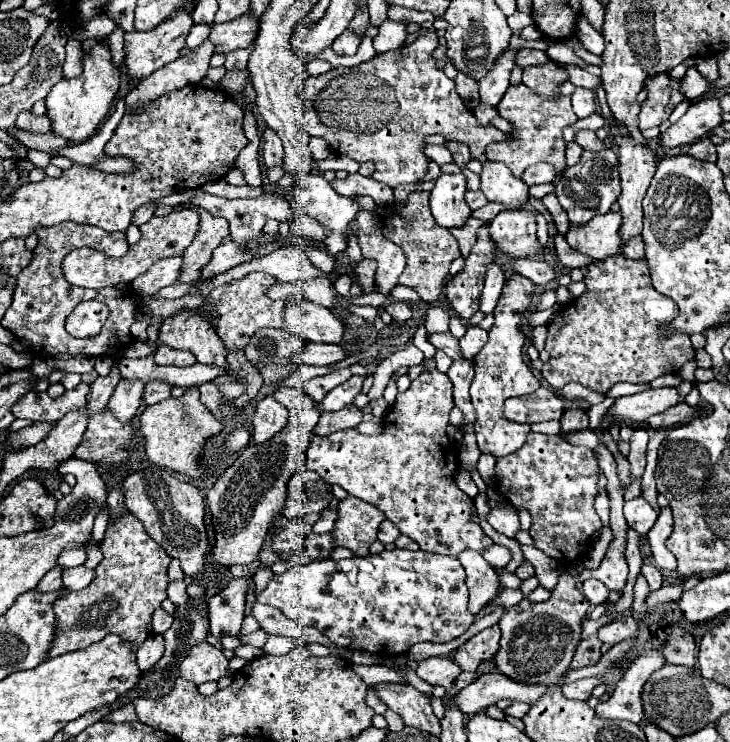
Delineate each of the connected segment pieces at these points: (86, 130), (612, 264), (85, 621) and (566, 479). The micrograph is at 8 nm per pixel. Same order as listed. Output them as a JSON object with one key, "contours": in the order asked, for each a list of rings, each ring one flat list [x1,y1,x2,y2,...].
{"contours":[[[101,42,91,48,89,54,83,56,83,74,79,78,63,78,59,84,51,88,47,94,47,118,51,122,53,134,69,140,69,142,85,142,89,140,99,124,105,122,111,102,119,90,119,68,111,62,111,52]],[[621,254,615,258,605,258,587,270,587,290,563,306,547,324,545,350,551,354,551,358,547,364,543,364,541,374,553,390,561,390,569,382,579,382,589,390,605,394,617,382,651,382,665,374,677,374,681,364,695,360,695,350,689,336,669,336,669,340,661,340,657,336,657,324,667,324,673,316,677,316,677,304,673,304,673,300,667,296,661,296,651,286,645,260,635,262]],[[129,510,109,522,99,550,103,552,103,560,95,568,95,580,87,588,63,594,53,602,55,634,47,658,83,650,107,634,121,636,137,652,151,634,151,616,167,598,167,566,171,558,147,536,137,516]],[[529,432,525,444,517,452,497,458,495,464,501,496,515,508,525,508,533,518,529,534,535,540,535,548,563,564,583,556,593,532,603,526,593,506,599,474,601,468,593,450,577,448,559,436,537,432]]]}

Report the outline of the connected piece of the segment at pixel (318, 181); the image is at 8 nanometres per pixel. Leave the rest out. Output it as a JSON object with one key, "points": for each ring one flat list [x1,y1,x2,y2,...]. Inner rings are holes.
{"points":[[307,174,303,186,297,186,293,190,293,198,299,210,317,218,329,228,329,236,323,242,329,254,343,252,348,247,345,228,348,228,348,224,359,210,353,198,337,194,331,184,317,174]]}

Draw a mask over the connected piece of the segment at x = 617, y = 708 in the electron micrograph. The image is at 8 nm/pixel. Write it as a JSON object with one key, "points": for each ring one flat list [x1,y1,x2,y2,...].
{"points":[[651,650,643,656,639,656,631,666,625,670,623,678,617,682,613,694,607,702,599,702,595,708,595,714,599,718,609,720,629,720,639,724,643,718,643,706,641,706,641,688,645,680,665,664,665,658,661,650]]}

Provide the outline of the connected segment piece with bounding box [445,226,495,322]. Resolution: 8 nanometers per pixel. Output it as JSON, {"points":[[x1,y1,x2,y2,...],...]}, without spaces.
{"points":[[481,226,479,240,471,254,465,258,465,268,451,276,445,284,445,296,461,320,469,320,479,310,479,298,485,280,485,264,493,262,493,242,489,240,487,226]]}

